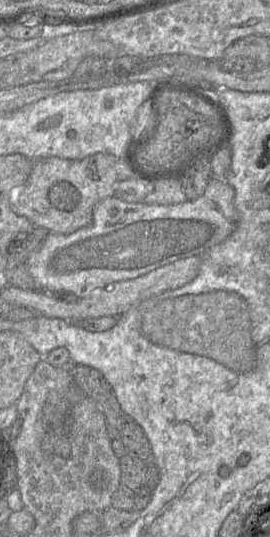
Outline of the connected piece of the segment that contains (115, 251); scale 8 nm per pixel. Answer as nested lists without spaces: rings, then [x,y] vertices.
[[[216,178],[211,179],[202,196],[179,204],[129,203],[115,196],[108,197],[94,207],[90,225],[70,234],[49,232],[41,245],[28,256],[27,270],[38,290],[87,297],[95,290],[113,283],[134,279],[180,259],[202,255],[224,242],[238,223],[234,199],[235,192],[230,184]]]

